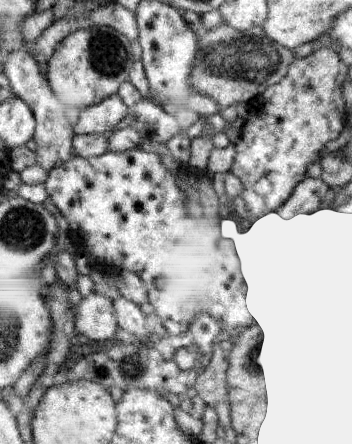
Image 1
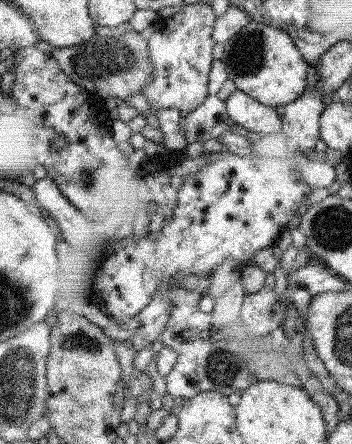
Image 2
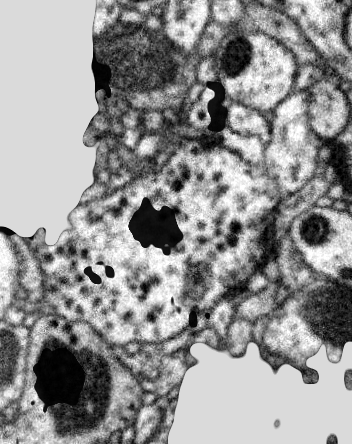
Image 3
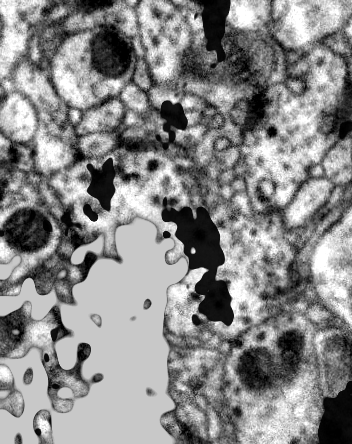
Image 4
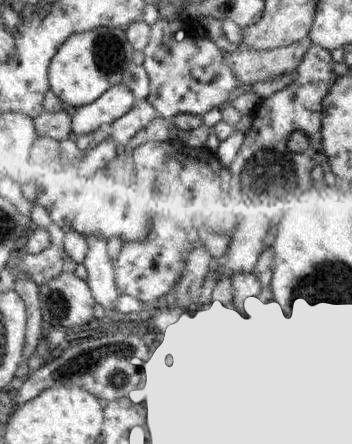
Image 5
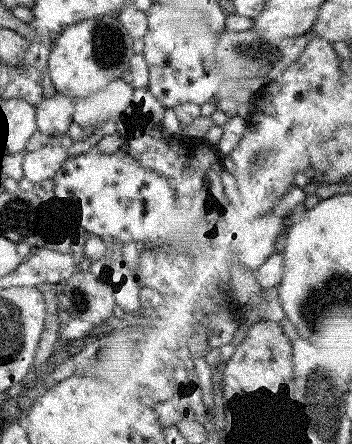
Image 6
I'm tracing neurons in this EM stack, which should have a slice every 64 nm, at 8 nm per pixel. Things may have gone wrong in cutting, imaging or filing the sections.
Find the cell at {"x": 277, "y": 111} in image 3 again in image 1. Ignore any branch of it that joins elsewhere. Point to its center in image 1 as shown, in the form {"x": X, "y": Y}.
{"x": 52, "y": 142}

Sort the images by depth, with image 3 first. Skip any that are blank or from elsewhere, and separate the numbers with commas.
3, 4, 1, 2, 6, 5

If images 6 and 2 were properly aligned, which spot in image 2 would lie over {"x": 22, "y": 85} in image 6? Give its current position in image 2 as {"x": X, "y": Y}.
{"x": 336, "y": 93}

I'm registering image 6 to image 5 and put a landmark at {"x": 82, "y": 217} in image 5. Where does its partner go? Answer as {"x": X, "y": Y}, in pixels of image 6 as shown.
{"x": 98, "y": 212}

